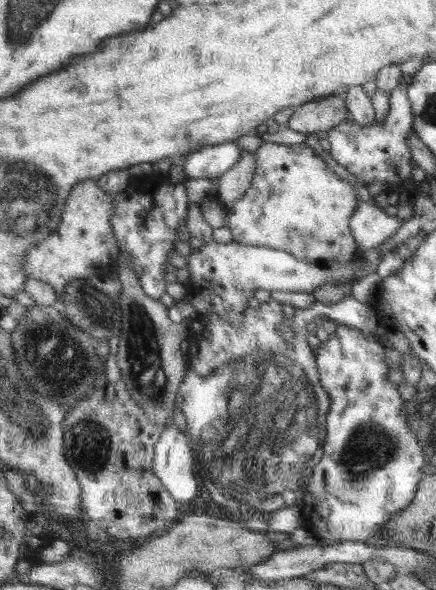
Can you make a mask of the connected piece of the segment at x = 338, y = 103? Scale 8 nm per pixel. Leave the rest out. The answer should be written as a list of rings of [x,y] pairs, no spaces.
[[[331,95],[297,106],[286,125],[299,133],[329,131],[345,122],[348,110],[343,96]]]

